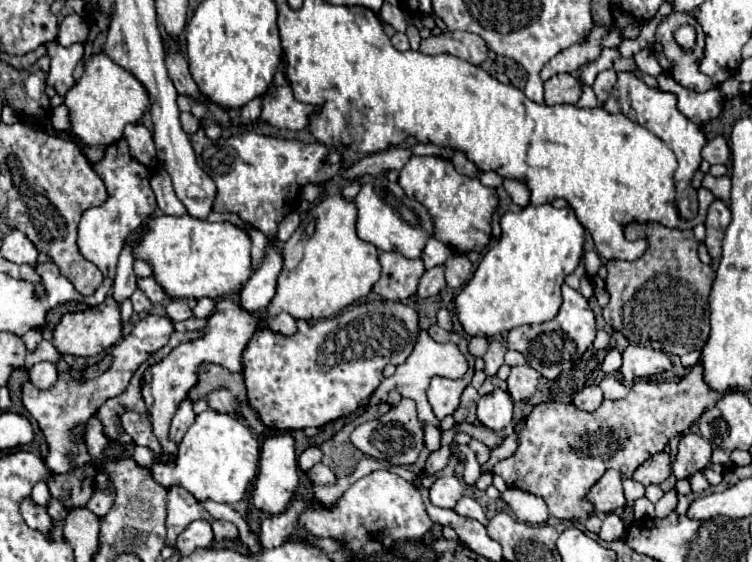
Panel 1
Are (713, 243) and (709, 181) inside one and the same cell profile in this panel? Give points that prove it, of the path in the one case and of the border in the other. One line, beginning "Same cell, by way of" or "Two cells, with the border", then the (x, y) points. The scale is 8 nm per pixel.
Two cells, with the border (715, 199), (722, 200), (722, 202), (724, 202), (726, 206), (729, 206)

